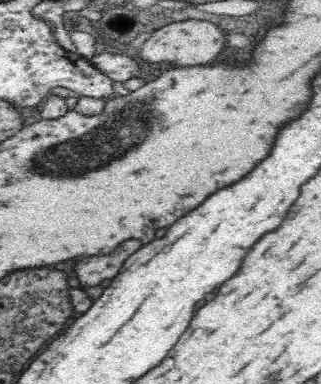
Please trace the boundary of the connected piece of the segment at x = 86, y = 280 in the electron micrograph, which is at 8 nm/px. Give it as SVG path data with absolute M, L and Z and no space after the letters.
M131 239L119 244L111 254L97 256L85 256L78 260L75 266L75 274L82 286L86 289L99 285L105 278L113 278L122 270L127 258L131 257L142 247L141 241Z

